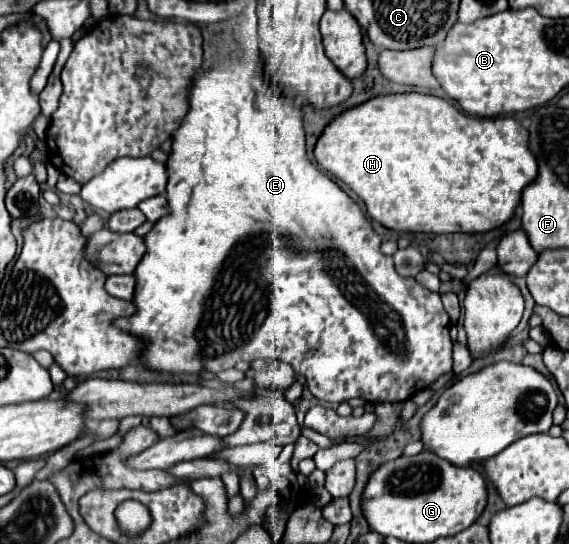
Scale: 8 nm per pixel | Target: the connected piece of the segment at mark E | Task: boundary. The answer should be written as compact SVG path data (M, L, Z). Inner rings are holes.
M246 53L242 59L224 61L216 69L200 73L194 79L188 99L190 111L172 137L172 153L166 163L170 175L166 197L172 213L156 221L154 229L144 237L146 253L134 273L138 279L134 293L134 305L138 305L138 311L132 317L118 319L114 325L146 341L140 361L158 371L198 375L206 369L220 373L224 369L232 369L238 361L250 363L260 357L278 359L290 363L296 373L302 373L308 381L310 393L320 401L342 403L360 397L368 403L402 403L414 393L424 391L440 375L452 373L452 339L448 335L450 317L446 315L438 293L428 291L416 283L414 277L400 277L396 273L392 257L380 253L380 237L372 229L362 209L330 177L310 163L304 149L300 109L290 99L272 95L272 87L268 87L268 81L264 79L262 59L250 61L250 57L252 55Z

